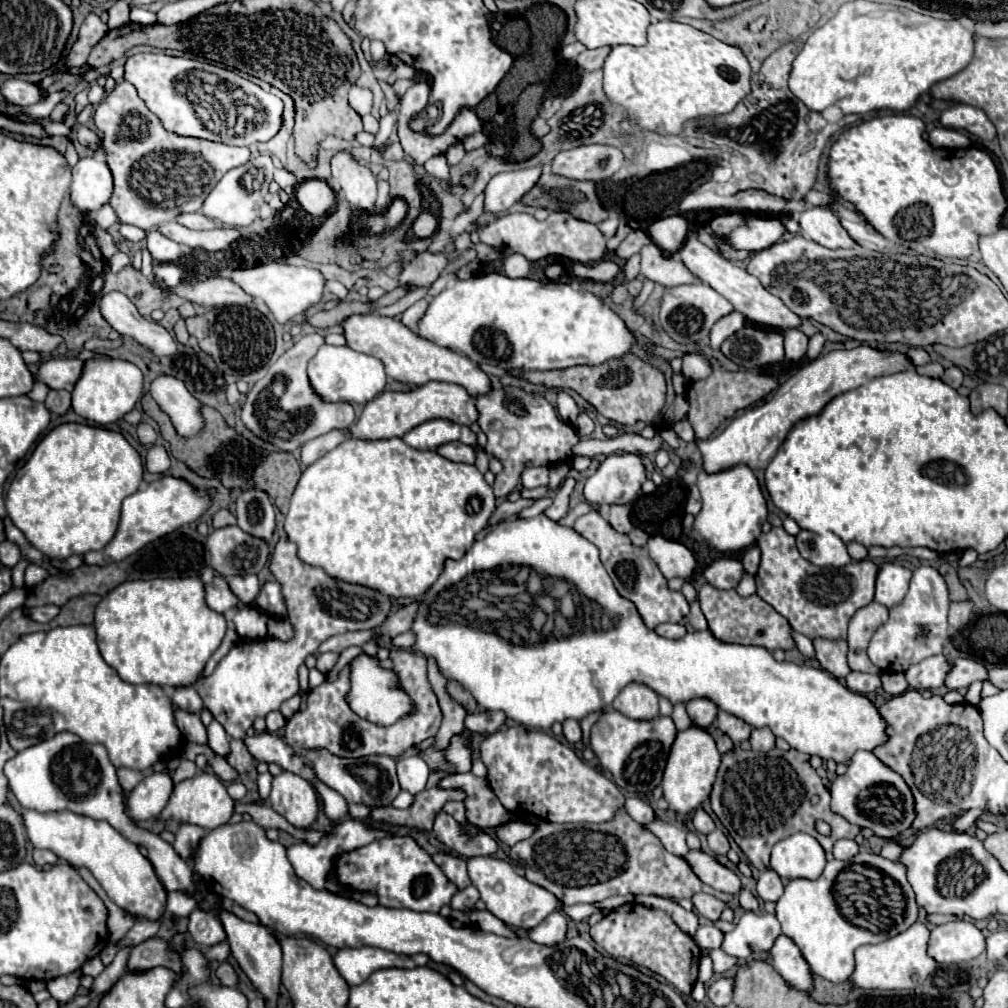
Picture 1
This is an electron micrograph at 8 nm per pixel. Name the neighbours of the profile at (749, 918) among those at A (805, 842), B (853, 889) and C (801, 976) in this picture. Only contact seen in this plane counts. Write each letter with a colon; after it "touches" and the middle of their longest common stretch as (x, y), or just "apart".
A: apart
B: touches (779, 923)
C: touches (774, 943)

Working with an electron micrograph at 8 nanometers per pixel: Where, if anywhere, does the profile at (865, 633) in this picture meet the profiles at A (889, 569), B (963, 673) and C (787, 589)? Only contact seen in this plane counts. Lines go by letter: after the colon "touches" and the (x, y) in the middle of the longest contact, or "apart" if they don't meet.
A: touches (881, 604)
B: apart
C: touches (853, 616)

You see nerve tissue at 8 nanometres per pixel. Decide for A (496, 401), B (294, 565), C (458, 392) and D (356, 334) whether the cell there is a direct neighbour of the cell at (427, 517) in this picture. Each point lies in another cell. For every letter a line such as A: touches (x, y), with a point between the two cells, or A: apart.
A: touches (494, 493)
B: touches (332, 576)
C: touches (376, 439)
D: apart

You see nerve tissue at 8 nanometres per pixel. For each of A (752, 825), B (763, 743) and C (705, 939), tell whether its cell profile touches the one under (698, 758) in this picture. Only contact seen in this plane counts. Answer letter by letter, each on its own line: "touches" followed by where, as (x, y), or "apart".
A: touches (715, 776)
B: apart
C: apart

